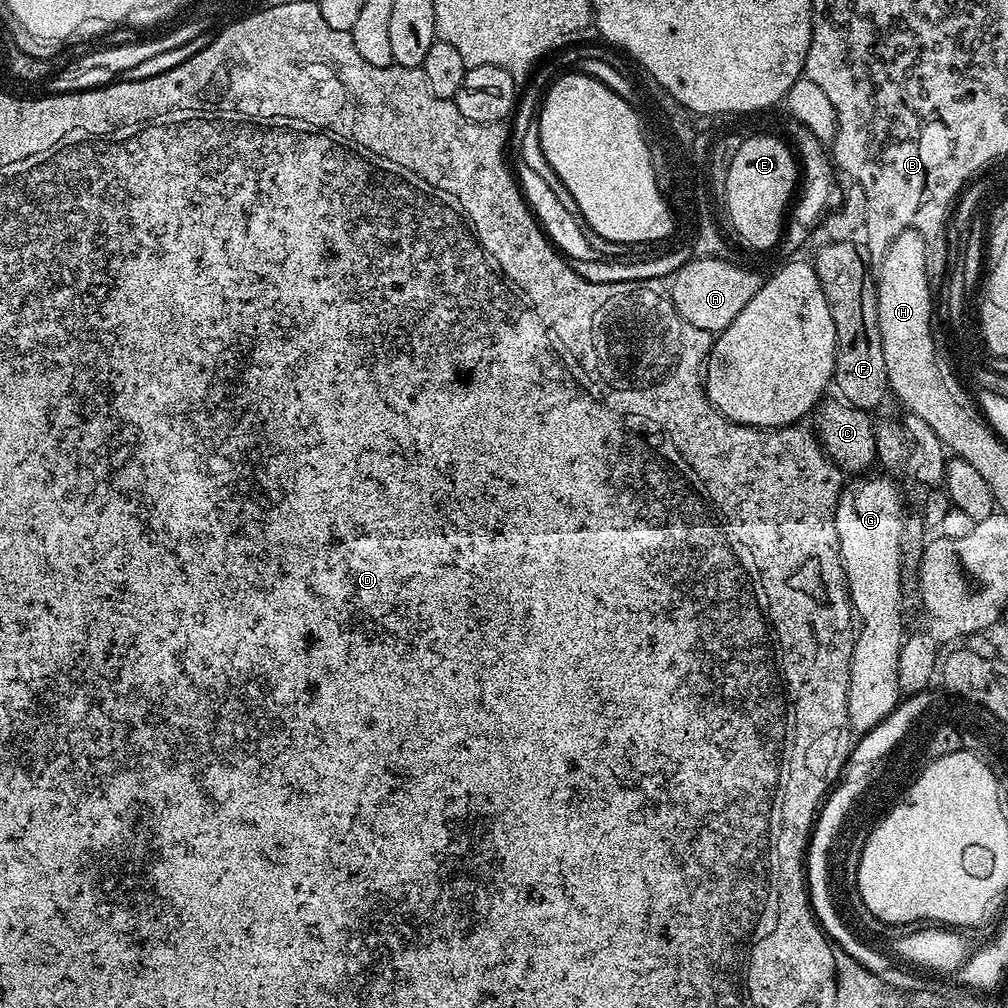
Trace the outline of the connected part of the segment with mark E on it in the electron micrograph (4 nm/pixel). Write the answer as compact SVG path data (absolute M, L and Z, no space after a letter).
M776 136L744 138L726 174L728 221L733 233L752 250L772 248L781 243L780 231L784 228L784 220L786 224L786 213L798 188L797 157L793 149L781 140Z

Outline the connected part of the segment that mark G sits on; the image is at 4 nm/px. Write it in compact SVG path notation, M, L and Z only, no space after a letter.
M864 474L843 485L836 503L836 529L844 577L848 582L848 599L858 621L858 635L852 645L848 679L848 721L853 733L863 734L877 727L895 710L902 699L898 686L898 654L906 639L904 632L904 522L906 511L896 484L887 475Z

